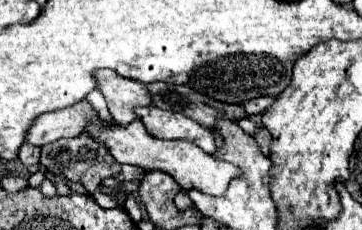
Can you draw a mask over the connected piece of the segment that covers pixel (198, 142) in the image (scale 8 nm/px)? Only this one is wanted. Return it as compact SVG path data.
M143 106L143 108L137 108L137 116L141 118L141 122L149 130L149 134L153 134L155 138L187 140L187 142L191 140L201 150L205 150L209 154L215 152L213 134L181 112L161 110L161 108L155 108L155 106Z

